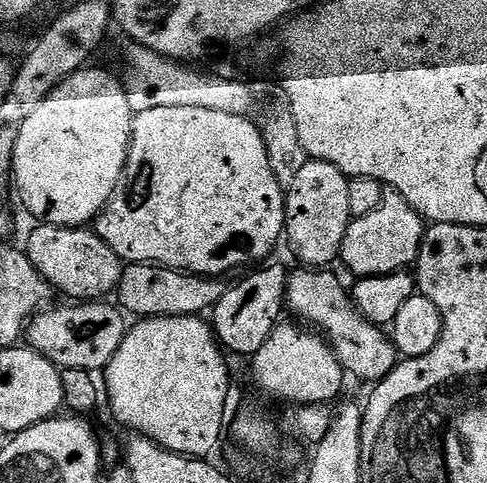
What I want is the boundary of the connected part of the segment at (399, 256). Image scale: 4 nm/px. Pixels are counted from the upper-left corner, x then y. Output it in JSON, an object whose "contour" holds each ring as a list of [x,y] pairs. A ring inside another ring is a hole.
{"contour":[[[384,190],[381,209],[373,209],[373,213],[351,220],[339,250],[339,259],[355,277],[392,274],[410,268],[419,256],[424,230],[425,220],[414,211],[409,201],[395,191]]]}

